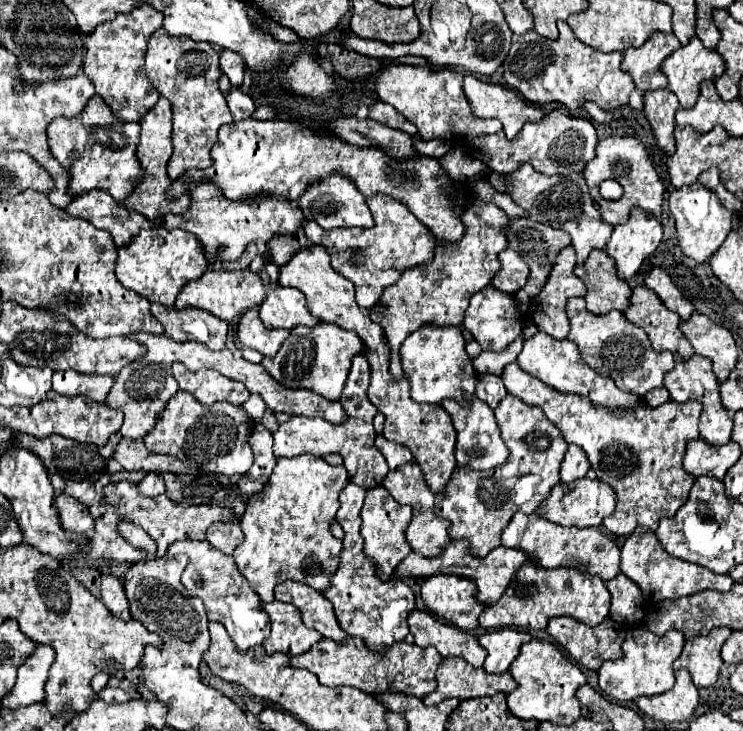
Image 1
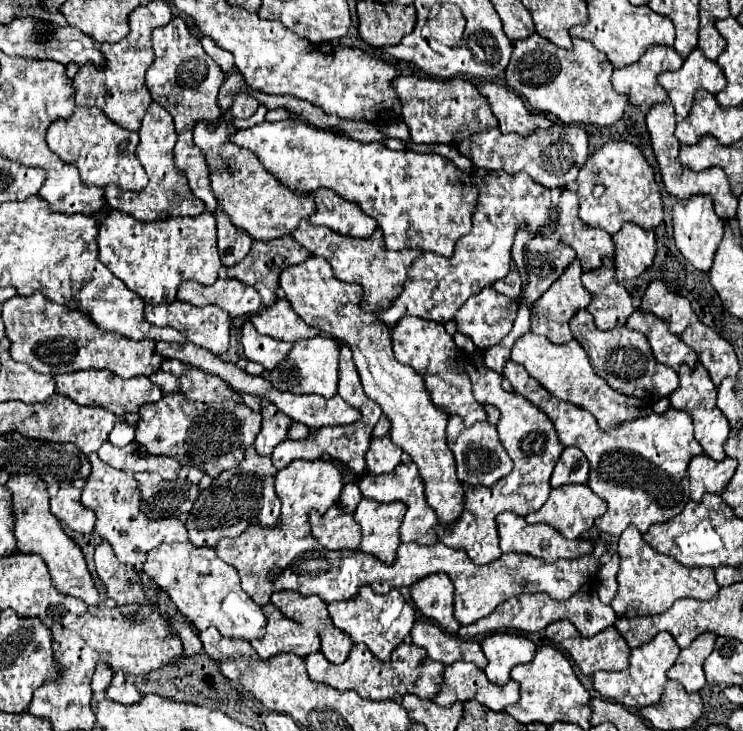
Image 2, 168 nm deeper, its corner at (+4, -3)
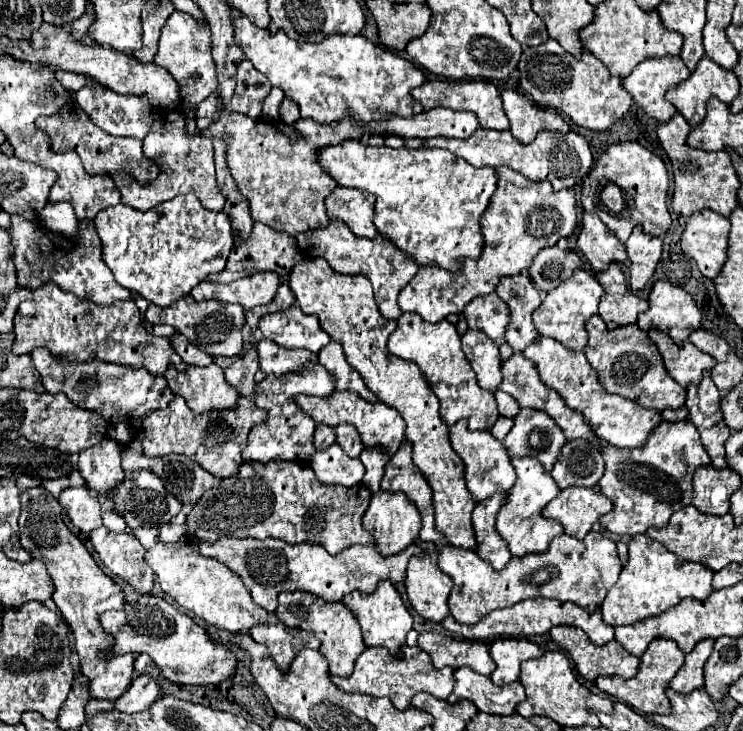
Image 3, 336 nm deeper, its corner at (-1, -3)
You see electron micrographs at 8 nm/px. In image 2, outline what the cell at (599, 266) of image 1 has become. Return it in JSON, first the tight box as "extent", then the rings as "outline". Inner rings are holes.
{"extent":[581,258,635,330],"outline":[[[605,258],[601,268],[583,272],[581,276],[585,290],[591,294],[591,304],[587,306],[587,312],[591,312],[599,330],[609,330],[617,324],[625,324],[627,316],[635,310],[631,294],[619,282],[615,282],[613,274],[613,260]]]}

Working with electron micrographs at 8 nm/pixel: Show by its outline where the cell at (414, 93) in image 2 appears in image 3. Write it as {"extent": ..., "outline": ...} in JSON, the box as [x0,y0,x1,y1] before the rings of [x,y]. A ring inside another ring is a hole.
{"extent":[412,80,508,130],"outline":[[[428,80],[426,84],[414,88],[412,96],[416,100],[422,102],[424,110],[436,108],[436,106],[444,106],[444,108],[452,108],[452,110],[470,110],[478,116],[480,126],[482,128],[490,128],[490,130],[508,130],[508,120],[502,108],[502,100],[500,100],[500,90],[486,80]]]}

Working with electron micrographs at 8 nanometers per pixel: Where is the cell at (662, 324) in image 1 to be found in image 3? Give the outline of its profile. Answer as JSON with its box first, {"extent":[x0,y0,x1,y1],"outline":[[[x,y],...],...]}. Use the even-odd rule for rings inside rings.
{"extent":[648,330,716,388],"outline":[[[650,330],[648,336],[660,350],[670,378],[674,378],[682,388],[688,388],[688,384],[700,384],[702,374],[716,364],[710,354],[700,352],[690,340],[686,340],[684,346],[676,346],[666,332]]]}

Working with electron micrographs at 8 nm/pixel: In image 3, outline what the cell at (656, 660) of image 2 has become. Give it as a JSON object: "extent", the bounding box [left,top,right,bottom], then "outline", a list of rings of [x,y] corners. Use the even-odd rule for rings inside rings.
{"extent":[596,640,684,714],"outline":[[[654,640],[644,656],[640,658],[640,670],[634,678],[620,678],[620,676],[602,676],[596,680],[596,686],[608,694],[618,698],[620,702],[628,704],[630,708],[644,712],[644,714],[670,714],[670,702],[666,698],[666,688],[674,674],[684,664],[684,652],[672,640]]]}

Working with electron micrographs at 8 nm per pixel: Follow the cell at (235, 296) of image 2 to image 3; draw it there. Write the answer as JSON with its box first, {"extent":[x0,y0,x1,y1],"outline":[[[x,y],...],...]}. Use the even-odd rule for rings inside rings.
{"extent":[190,272,280,310],"outline":[[[256,272],[248,278],[230,282],[230,284],[218,284],[218,282],[202,282],[198,284],[190,294],[194,300],[218,300],[218,302],[238,302],[244,306],[244,310],[252,310],[254,306],[268,304],[278,290],[280,276],[276,272]]]}

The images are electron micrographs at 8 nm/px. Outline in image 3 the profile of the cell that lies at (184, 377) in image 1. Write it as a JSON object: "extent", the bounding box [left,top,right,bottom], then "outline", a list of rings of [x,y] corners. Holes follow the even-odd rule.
{"extent":[164,366,238,414],"outline":[[[188,366],[184,372],[168,368],[164,374],[168,388],[182,396],[194,414],[210,410],[230,410],[236,406],[238,392],[224,380],[220,366]]]}

